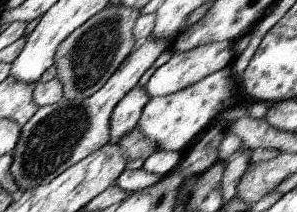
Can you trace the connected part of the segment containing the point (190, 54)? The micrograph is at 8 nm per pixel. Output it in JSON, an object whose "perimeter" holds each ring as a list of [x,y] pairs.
{"perimeter":[[[229,40],[209,42],[186,52],[173,52],[171,59],[156,69],[144,88],[151,98],[155,96],[165,97],[197,83],[200,79],[219,71],[227,64],[231,65],[235,57],[234,42]]]}

